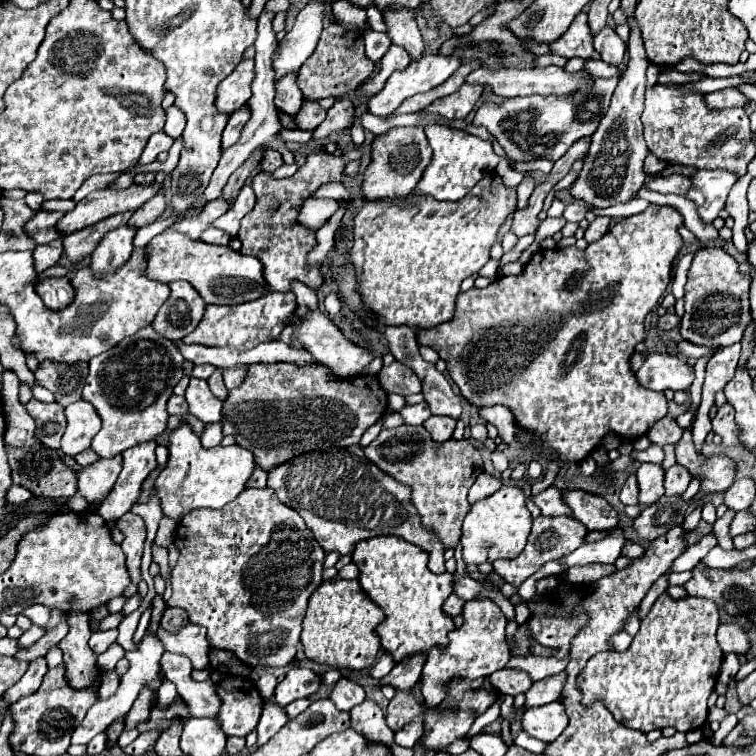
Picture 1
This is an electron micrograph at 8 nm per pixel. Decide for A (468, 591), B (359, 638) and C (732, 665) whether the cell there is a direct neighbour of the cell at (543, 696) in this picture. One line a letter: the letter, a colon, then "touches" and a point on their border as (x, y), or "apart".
A: apart
B: apart
C: apart

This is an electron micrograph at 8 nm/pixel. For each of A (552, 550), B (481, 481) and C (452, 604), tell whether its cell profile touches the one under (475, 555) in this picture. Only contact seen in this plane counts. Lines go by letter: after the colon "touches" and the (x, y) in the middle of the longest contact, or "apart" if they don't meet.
A: touches (521, 551)
B: touches (489, 495)
C: apart

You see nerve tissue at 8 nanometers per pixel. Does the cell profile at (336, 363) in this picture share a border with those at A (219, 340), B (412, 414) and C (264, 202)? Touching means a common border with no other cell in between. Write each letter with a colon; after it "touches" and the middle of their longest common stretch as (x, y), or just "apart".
A: touches (281, 331)
B: apart
C: touches (303, 284)

